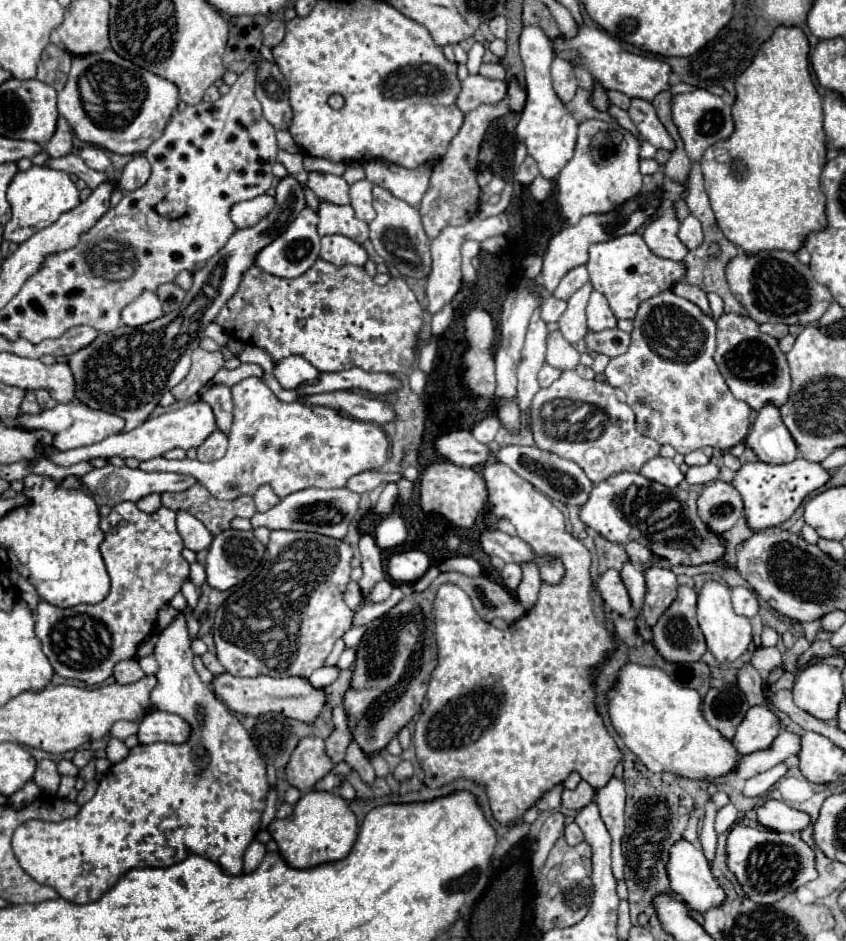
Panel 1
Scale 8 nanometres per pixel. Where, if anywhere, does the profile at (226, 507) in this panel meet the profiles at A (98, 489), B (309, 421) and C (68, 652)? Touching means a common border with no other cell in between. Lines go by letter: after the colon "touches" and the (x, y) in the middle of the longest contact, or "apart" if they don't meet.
A: touches (179, 491)
B: touches (220, 498)
C: touches (169, 508)

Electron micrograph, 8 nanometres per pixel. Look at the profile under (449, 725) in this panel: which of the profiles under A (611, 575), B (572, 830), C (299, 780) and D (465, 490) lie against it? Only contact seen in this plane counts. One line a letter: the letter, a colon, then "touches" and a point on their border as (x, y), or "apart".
A: touches (602, 598)
B: apart
C: apart
D: touches (485, 486)

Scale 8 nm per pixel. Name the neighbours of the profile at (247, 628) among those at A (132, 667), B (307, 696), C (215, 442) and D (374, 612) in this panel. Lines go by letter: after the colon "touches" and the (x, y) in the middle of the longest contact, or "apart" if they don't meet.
A: apart
B: touches (265, 674)
C: apart
D: touches (353, 617)

